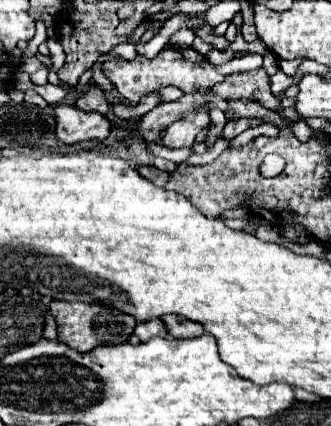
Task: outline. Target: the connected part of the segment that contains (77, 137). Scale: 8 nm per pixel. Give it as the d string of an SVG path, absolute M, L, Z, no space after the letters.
M72 104L54 106L56 136L64 144L74 144L92 138L106 138L110 132L110 122L98 112L84 112Z

